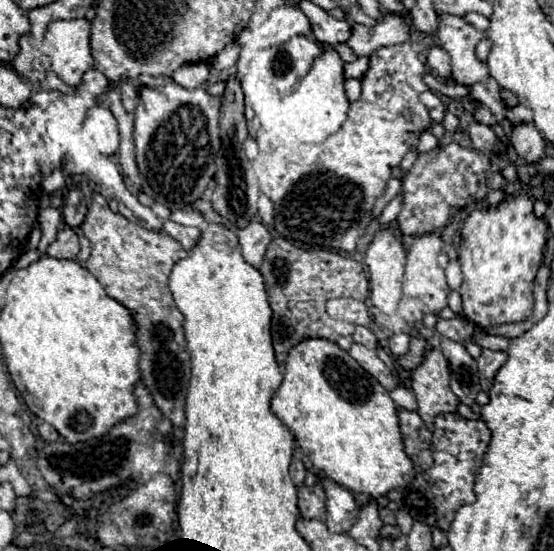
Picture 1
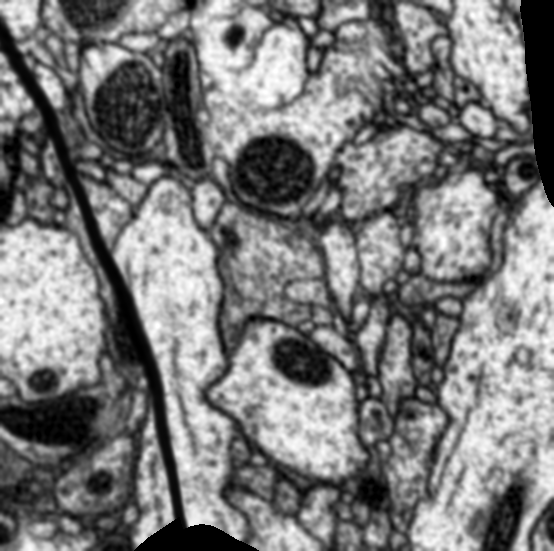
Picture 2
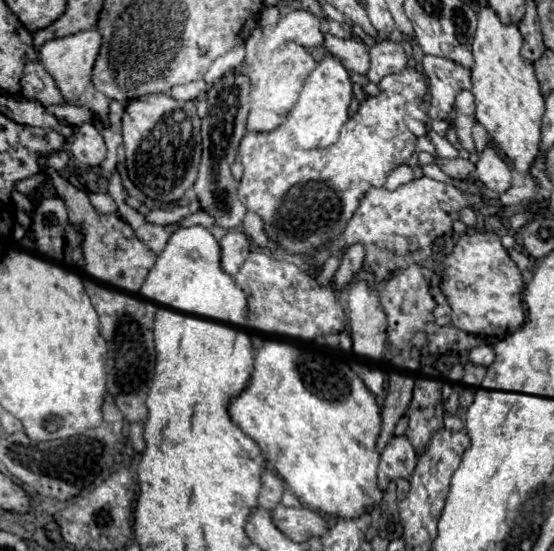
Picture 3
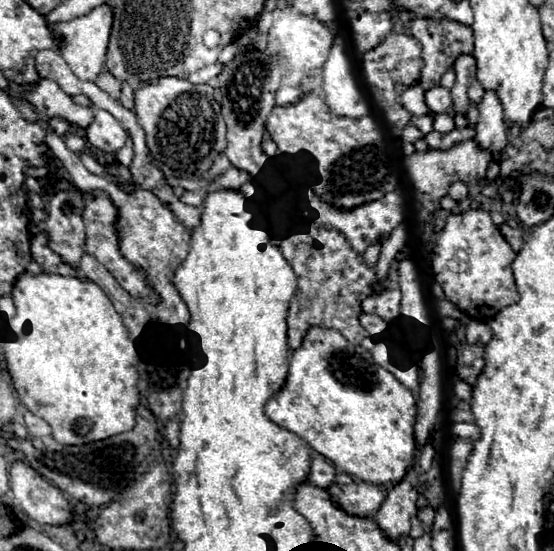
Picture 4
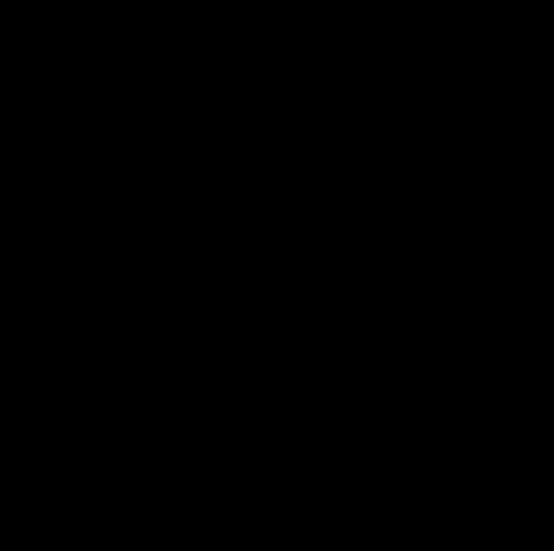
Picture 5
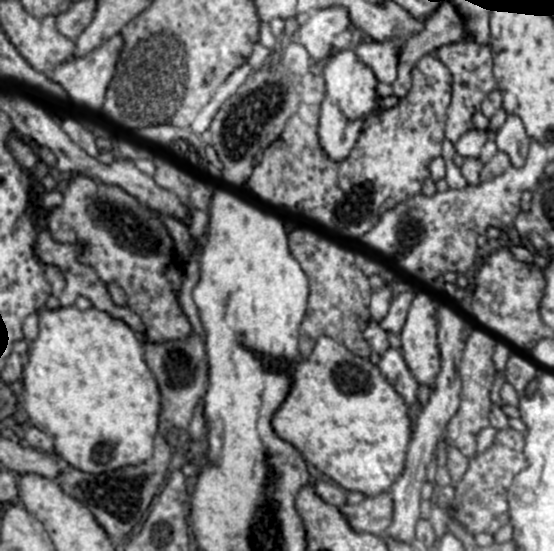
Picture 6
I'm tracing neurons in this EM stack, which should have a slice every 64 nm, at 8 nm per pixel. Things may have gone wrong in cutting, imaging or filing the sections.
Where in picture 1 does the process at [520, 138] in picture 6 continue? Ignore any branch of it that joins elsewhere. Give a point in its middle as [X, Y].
[528, 143]

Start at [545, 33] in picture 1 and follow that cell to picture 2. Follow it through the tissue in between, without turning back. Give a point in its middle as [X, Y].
[488, 50]

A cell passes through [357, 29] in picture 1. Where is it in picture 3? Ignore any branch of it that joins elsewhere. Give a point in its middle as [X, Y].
[389, 58]

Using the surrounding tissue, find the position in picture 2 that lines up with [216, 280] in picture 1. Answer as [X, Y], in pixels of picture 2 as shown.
[162, 251]

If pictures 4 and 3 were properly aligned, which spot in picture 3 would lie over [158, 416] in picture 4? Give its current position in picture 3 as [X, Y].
[124, 415]

